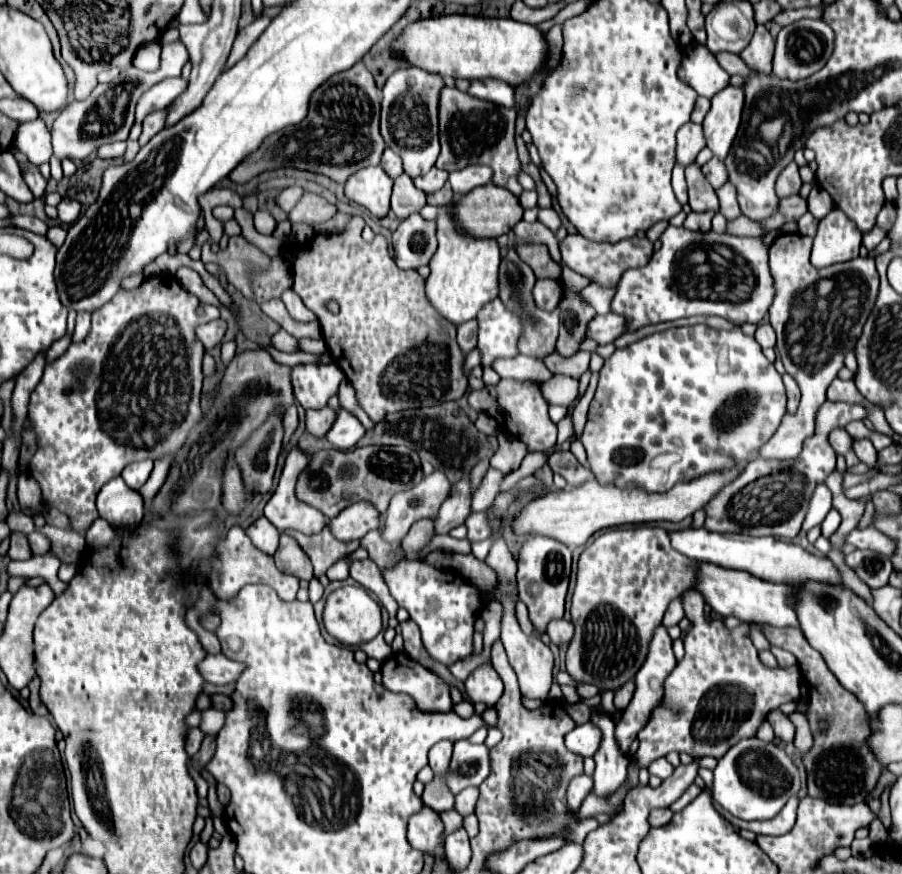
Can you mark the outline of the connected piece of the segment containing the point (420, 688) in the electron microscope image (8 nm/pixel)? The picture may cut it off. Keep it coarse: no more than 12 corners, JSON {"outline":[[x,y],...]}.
{"outline":[[393,653],[383,665],[383,685],[407,693],[425,713],[451,711],[441,677]]}

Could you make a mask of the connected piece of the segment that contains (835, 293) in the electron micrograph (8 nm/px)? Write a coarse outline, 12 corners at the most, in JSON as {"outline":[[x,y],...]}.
{"outline":[[769,247],[777,351],[801,389],[759,449],[793,461],[877,301],[871,257],[817,269]]}

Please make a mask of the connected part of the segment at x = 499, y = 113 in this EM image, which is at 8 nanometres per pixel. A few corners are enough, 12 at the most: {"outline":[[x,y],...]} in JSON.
{"outline":[[445,87],[435,167],[521,195],[515,109]]}

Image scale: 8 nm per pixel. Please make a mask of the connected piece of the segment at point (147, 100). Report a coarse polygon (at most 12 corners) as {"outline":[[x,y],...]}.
{"outline":[[183,77],[165,79],[139,99],[135,119],[171,105],[187,89]]}

